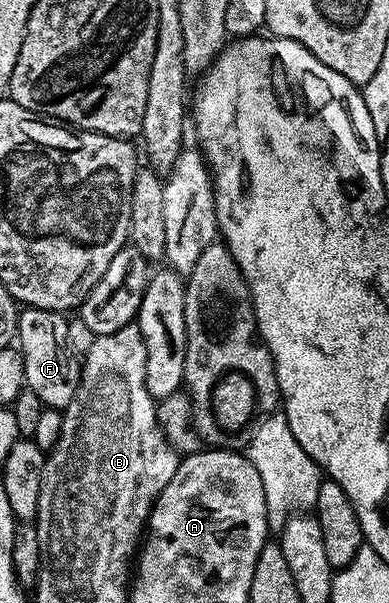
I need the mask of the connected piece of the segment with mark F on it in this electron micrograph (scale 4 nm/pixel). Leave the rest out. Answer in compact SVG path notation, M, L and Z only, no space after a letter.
M28 308L18 318L18 349L24 361L24 385L44 402L45 407L58 411L70 404L80 383L81 363L66 345L68 324L69 319L59 310Z

